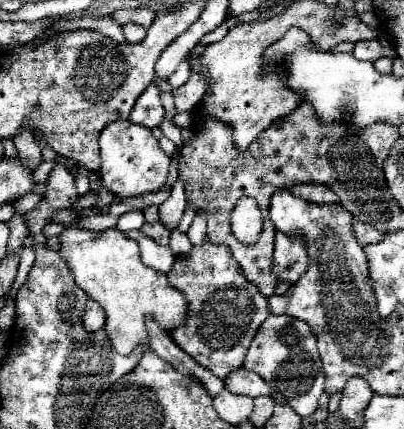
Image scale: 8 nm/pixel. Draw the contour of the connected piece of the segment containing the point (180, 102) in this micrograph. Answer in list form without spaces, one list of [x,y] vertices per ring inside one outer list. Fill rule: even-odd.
[[[191,66],[191,76],[189,76],[187,84],[183,84],[177,90],[173,90],[177,112],[195,110],[199,106],[203,94],[205,94],[205,90],[207,90],[207,82],[201,78],[201,74],[193,72],[193,66]]]

